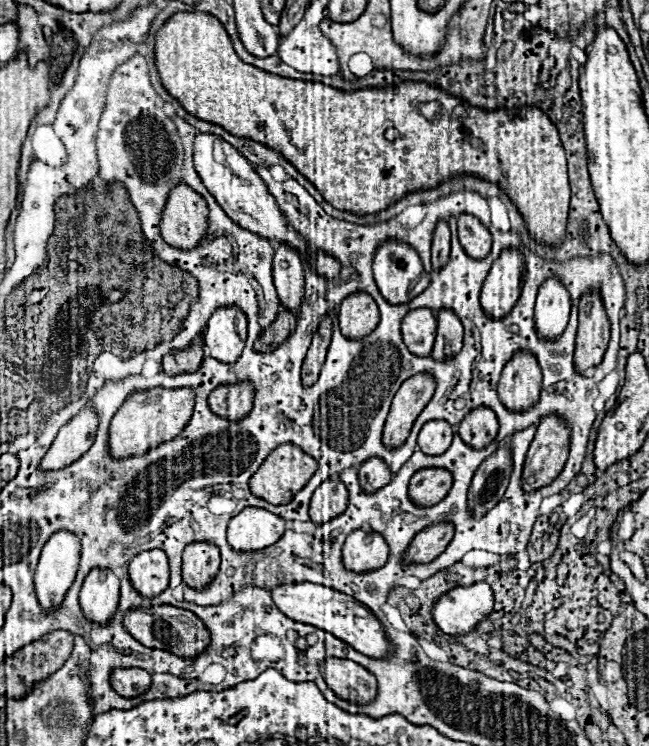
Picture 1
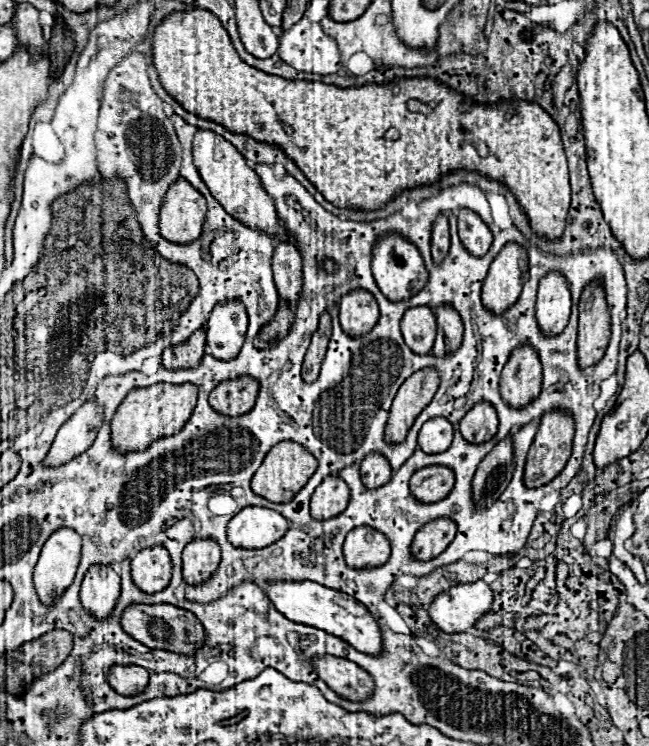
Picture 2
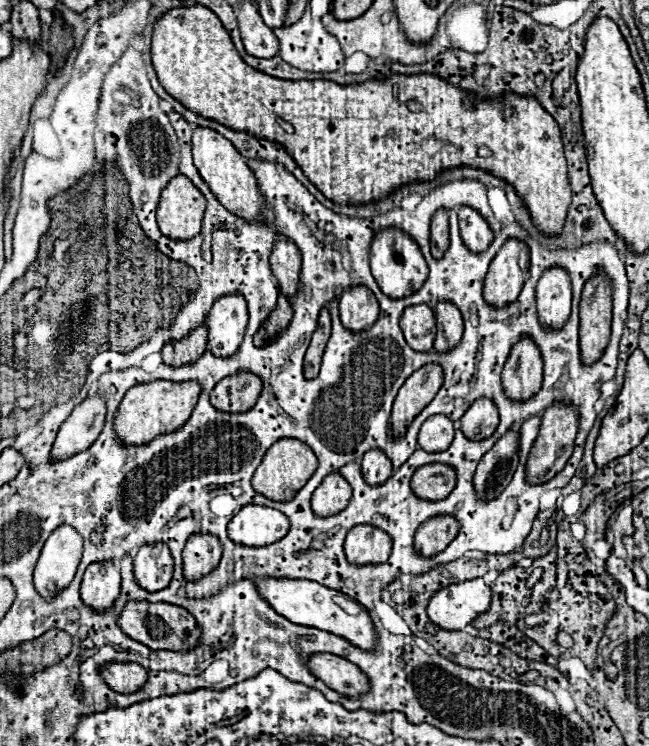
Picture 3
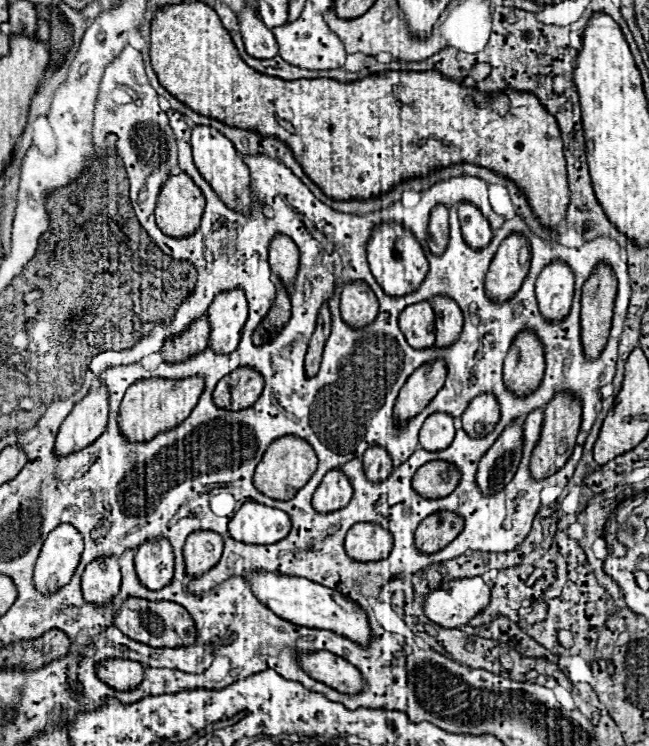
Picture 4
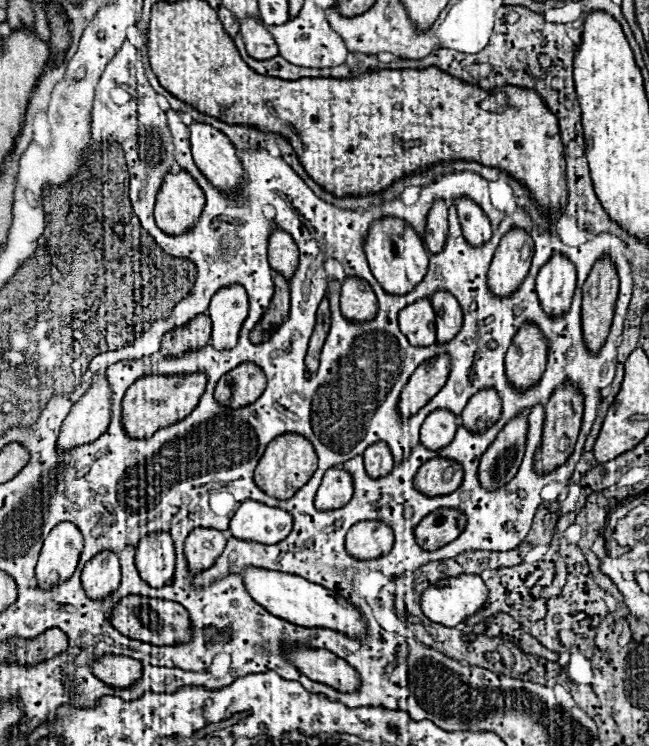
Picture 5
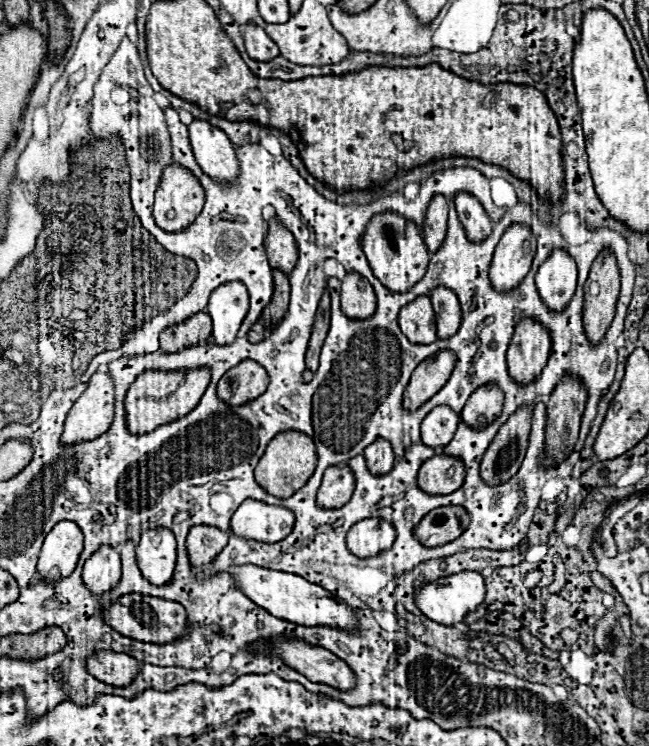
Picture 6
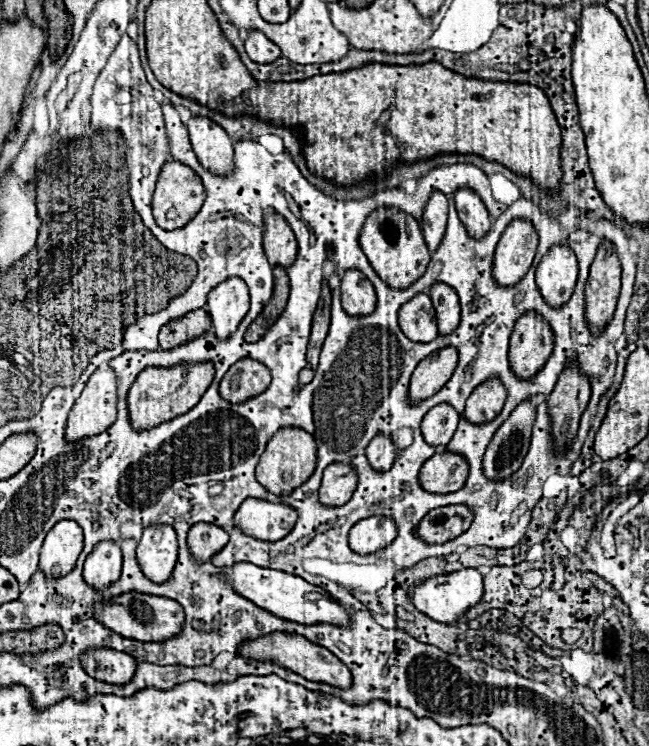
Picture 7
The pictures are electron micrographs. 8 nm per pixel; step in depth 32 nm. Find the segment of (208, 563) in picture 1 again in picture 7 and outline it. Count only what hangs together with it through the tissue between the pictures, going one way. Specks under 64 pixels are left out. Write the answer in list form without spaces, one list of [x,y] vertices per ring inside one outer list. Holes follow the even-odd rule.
[[[194,524],[188,532],[188,546],[198,560],[210,560],[228,542],[228,534],[216,524]]]

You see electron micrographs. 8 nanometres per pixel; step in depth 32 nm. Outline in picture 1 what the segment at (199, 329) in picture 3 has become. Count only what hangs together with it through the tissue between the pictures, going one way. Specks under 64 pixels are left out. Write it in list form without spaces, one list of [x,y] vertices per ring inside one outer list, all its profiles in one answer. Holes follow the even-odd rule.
[[[196,334],[192,344],[182,350],[170,350],[162,358],[162,368],[166,372],[194,372],[200,368],[200,360],[204,358],[204,336]]]

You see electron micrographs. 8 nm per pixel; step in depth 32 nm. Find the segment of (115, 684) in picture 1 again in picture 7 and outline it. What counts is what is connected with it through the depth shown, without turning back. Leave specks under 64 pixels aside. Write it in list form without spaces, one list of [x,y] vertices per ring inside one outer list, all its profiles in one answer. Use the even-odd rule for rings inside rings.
[[[90,648],[80,656],[80,662],[92,678],[108,684],[126,684],[136,672],[136,660],[112,648]]]

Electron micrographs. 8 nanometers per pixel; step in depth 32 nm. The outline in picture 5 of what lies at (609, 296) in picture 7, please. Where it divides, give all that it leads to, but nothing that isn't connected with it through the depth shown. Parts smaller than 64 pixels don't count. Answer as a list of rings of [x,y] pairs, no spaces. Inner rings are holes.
[[[602,256],[594,262],[588,280],[582,286],[582,332],[588,348],[596,352],[608,336],[614,318],[620,280],[612,258]]]

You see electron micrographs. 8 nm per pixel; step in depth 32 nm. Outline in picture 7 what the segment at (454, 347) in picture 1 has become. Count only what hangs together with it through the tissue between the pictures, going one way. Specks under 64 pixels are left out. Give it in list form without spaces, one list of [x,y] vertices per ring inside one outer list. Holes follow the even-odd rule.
[[[436,282],[430,286],[430,298],[436,308],[438,318],[438,332],[444,336],[448,332],[456,330],[456,324],[460,322],[460,302],[454,288],[450,288],[444,282]]]

